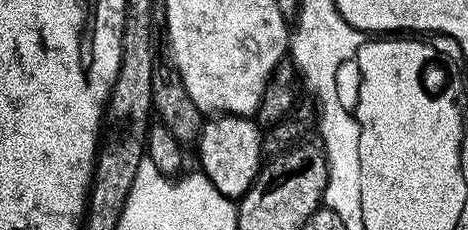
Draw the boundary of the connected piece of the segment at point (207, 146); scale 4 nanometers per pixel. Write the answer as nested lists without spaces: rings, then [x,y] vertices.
[[[218,114],[203,123],[196,143],[200,158],[200,172],[211,180],[211,189],[231,198],[245,196],[251,184],[258,178],[258,170],[264,163],[262,149],[263,129],[258,129],[257,119],[248,116]]]

